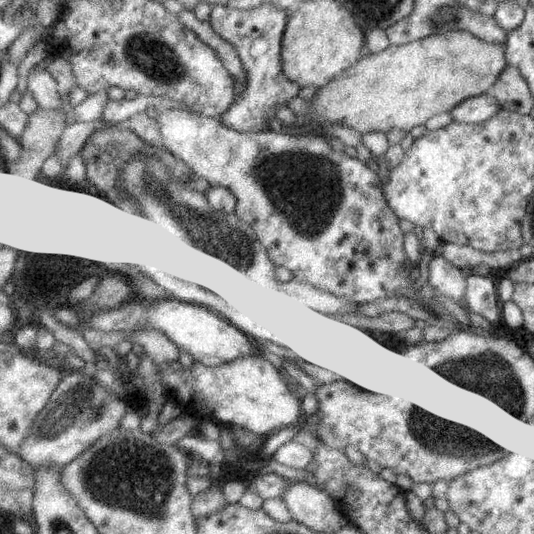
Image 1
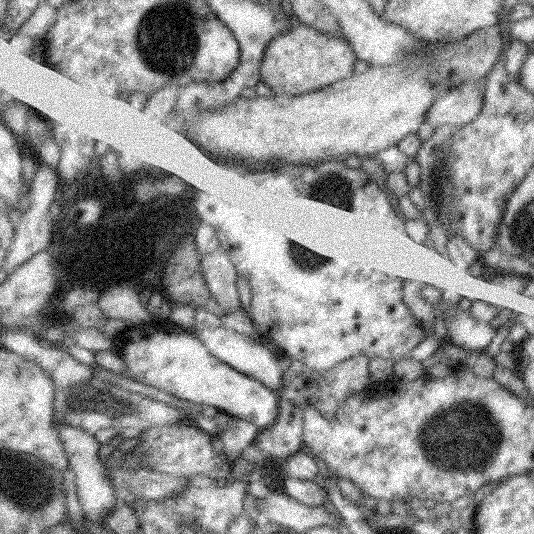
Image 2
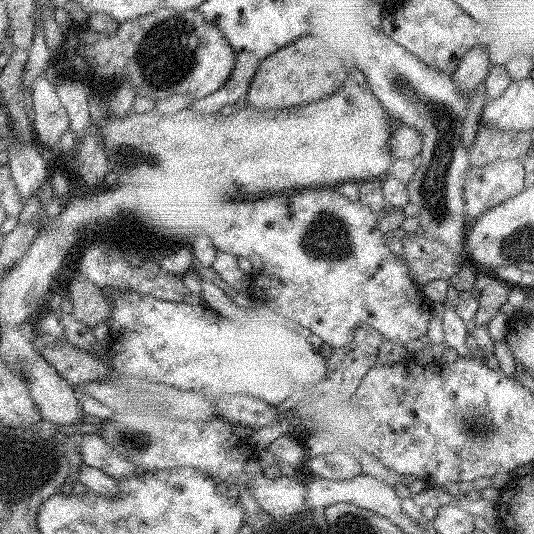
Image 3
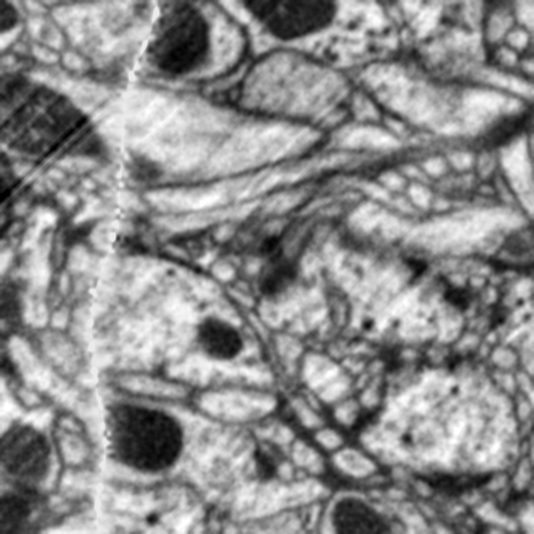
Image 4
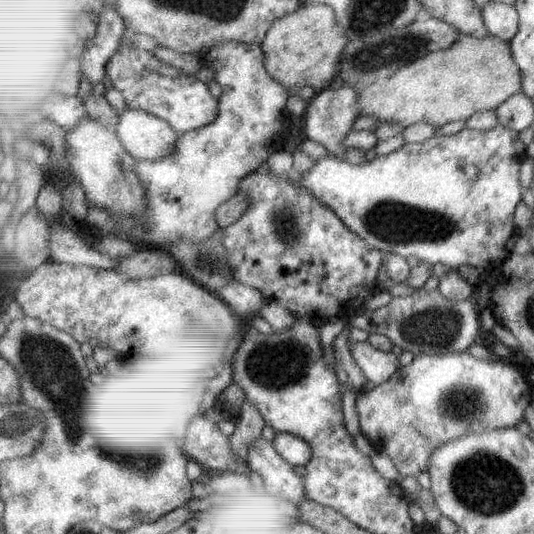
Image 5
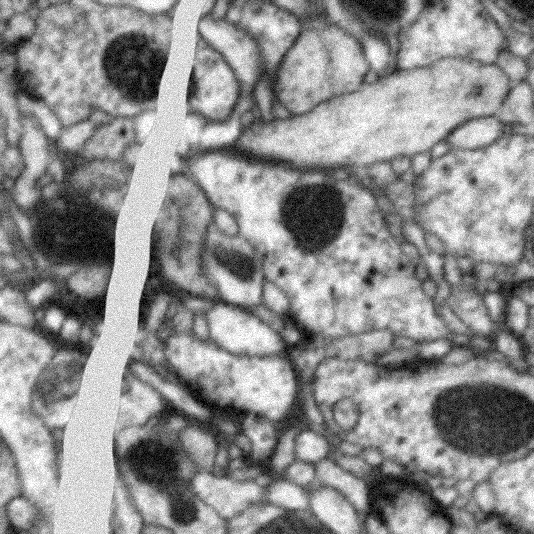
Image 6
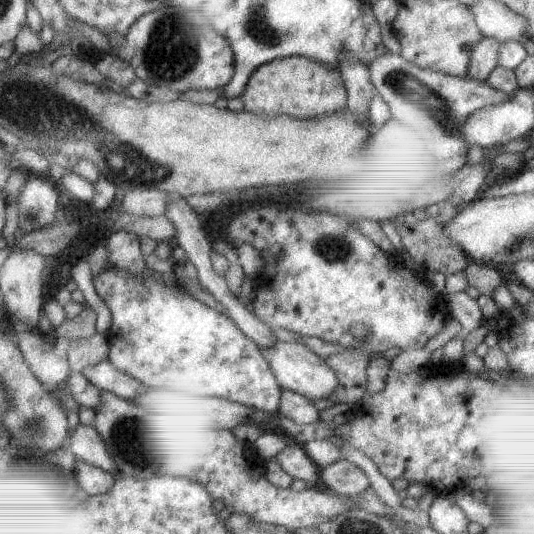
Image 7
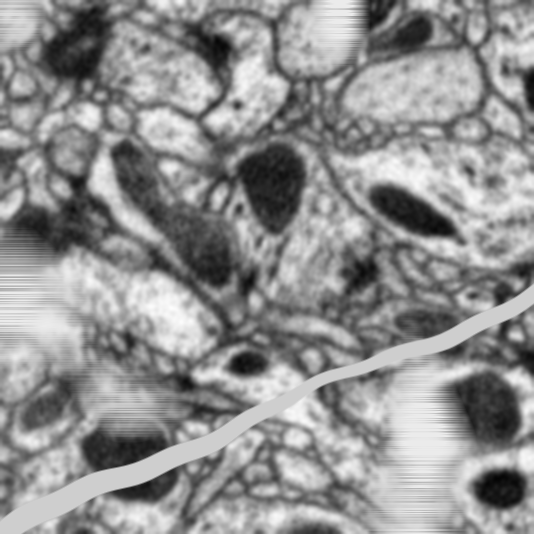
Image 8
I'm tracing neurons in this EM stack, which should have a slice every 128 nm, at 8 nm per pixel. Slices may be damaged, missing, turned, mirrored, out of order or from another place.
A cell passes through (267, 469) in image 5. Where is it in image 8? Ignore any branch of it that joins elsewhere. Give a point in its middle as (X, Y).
(294, 467)

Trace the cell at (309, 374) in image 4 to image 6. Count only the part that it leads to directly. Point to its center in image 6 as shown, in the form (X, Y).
(239, 331)

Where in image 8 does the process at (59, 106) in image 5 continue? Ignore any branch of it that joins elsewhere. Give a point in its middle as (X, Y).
(89, 114)

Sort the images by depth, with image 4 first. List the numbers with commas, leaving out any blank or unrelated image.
4, 7, 3, 2, 6, 1, 8, 5

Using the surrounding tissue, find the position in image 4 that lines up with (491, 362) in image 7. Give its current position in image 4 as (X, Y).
(491, 350)

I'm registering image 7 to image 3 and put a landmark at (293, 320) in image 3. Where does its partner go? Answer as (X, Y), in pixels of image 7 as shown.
(286, 321)

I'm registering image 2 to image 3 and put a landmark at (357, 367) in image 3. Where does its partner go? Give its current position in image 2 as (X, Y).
(341, 395)

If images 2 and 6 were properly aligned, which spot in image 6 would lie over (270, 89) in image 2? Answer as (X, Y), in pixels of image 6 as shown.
(274, 107)

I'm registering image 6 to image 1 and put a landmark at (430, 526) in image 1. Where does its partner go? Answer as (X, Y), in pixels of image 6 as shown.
(447, 516)

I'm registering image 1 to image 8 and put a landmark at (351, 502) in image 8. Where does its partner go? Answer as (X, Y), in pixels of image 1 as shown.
(333, 522)

